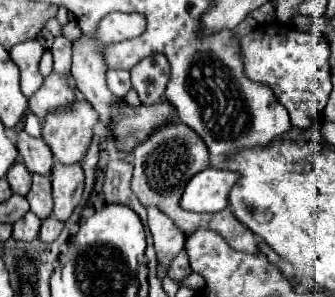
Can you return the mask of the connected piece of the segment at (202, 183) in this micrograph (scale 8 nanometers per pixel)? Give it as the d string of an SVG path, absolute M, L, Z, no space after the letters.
M206 168L186 184L180 206L190 212L220 212L228 206L228 194L236 180L238 174L230 170Z

